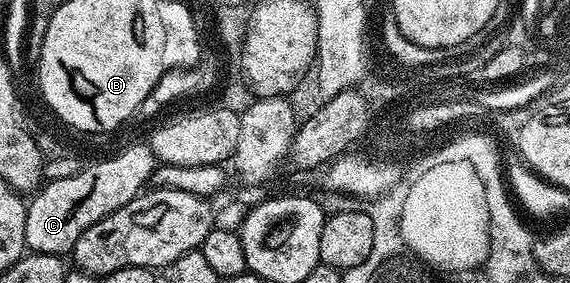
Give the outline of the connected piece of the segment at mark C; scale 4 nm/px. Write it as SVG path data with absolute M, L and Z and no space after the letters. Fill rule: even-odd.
M146 142L135 143L112 159L102 159L88 162L91 164L88 167L86 164L75 175L44 182L30 196L25 217L25 241L32 252L66 256L66 251L68 254L74 248L77 237L81 237L89 225L97 225L97 221L133 201L148 186L157 166L157 156Z

